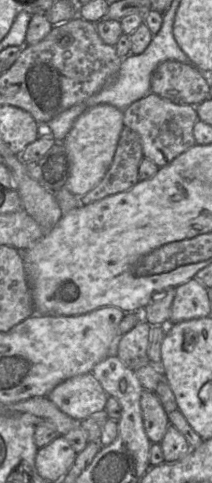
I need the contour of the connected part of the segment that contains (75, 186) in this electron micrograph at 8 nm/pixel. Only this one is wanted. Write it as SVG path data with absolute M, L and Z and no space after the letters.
M99 104L83 112L63 140L71 160L70 175L63 187L79 198L92 190L111 165L123 128L123 111L115 106Z

